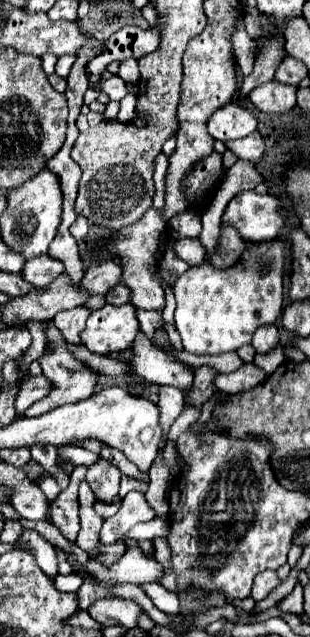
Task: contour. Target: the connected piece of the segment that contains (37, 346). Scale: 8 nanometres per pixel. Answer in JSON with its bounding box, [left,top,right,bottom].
[20,321,46,377]

